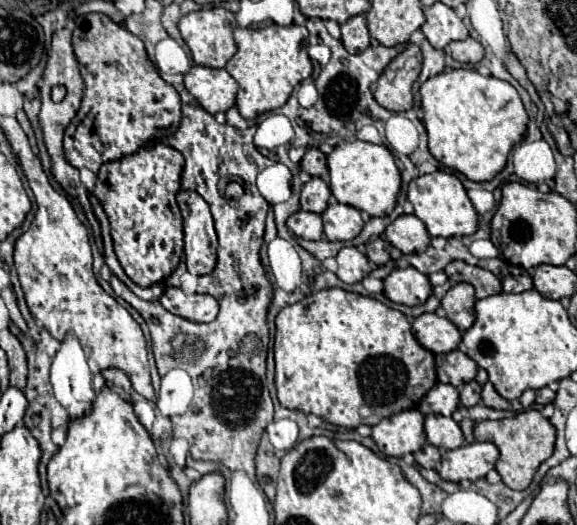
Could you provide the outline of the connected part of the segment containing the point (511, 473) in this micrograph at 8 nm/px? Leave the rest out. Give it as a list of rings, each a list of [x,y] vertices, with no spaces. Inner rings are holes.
[[[525,410],[513,418],[483,420],[475,424],[475,440],[493,442],[501,452],[495,470],[499,472],[499,476],[509,488],[525,490],[531,484],[533,474],[539,468],[539,464],[553,454],[555,426],[547,418],[543,418],[537,410]]]

